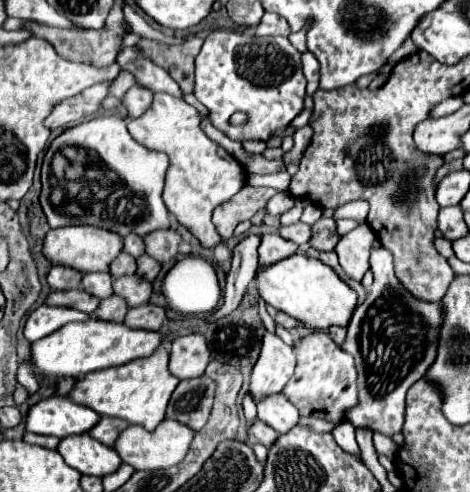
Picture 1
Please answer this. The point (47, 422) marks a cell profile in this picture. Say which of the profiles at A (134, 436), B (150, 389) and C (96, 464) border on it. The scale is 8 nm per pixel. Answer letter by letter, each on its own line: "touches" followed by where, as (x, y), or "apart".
A: apart
B: touches (83, 405)
C: touches (73, 434)

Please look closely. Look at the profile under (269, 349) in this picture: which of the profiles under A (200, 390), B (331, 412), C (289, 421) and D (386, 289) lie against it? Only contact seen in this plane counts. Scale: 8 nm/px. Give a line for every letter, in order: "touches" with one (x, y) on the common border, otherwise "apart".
A: apart
B: touches (293, 370)
C: touches (269, 394)
D: apart

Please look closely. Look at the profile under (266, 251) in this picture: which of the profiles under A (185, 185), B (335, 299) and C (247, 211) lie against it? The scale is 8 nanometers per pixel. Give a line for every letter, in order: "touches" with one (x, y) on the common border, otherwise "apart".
A: apart
B: touches (278, 261)
C: apart

